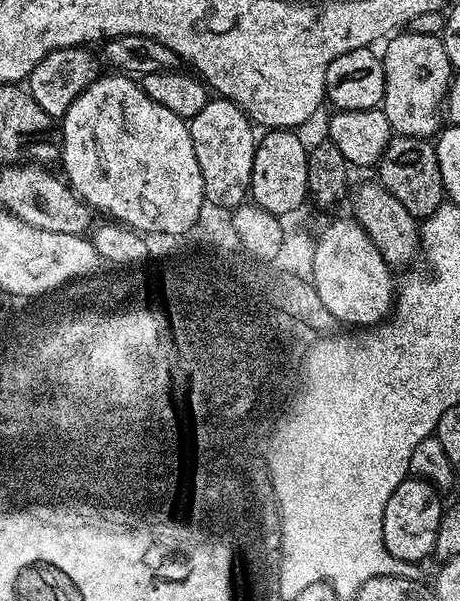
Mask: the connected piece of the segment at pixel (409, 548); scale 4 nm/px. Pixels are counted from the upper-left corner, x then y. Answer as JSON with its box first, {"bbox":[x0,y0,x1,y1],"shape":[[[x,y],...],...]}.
{"bbox":[382,475,444,563],"shape":[[[417,475],[407,476],[406,480],[400,483],[400,487],[392,491],[392,499],[388,499],[384,507],[382,542],[396,559],[419,563],[418,561],[433,554],[444,512],[444,504],[442,505],[438,496],[439,490]]]}

